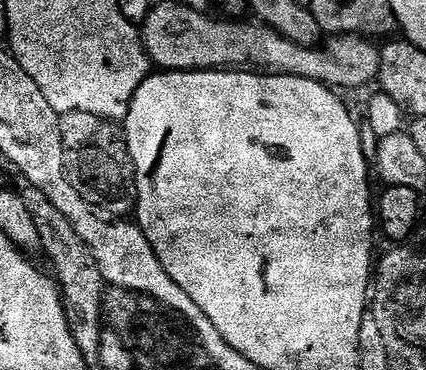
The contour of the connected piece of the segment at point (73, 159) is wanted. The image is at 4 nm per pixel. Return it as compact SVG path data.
M65 113L60 118L60 130L64 164L68 166L68 178L74 183L78 195L101 214L116 219L131 214L136 208L136 168L123 128L98 115Z

